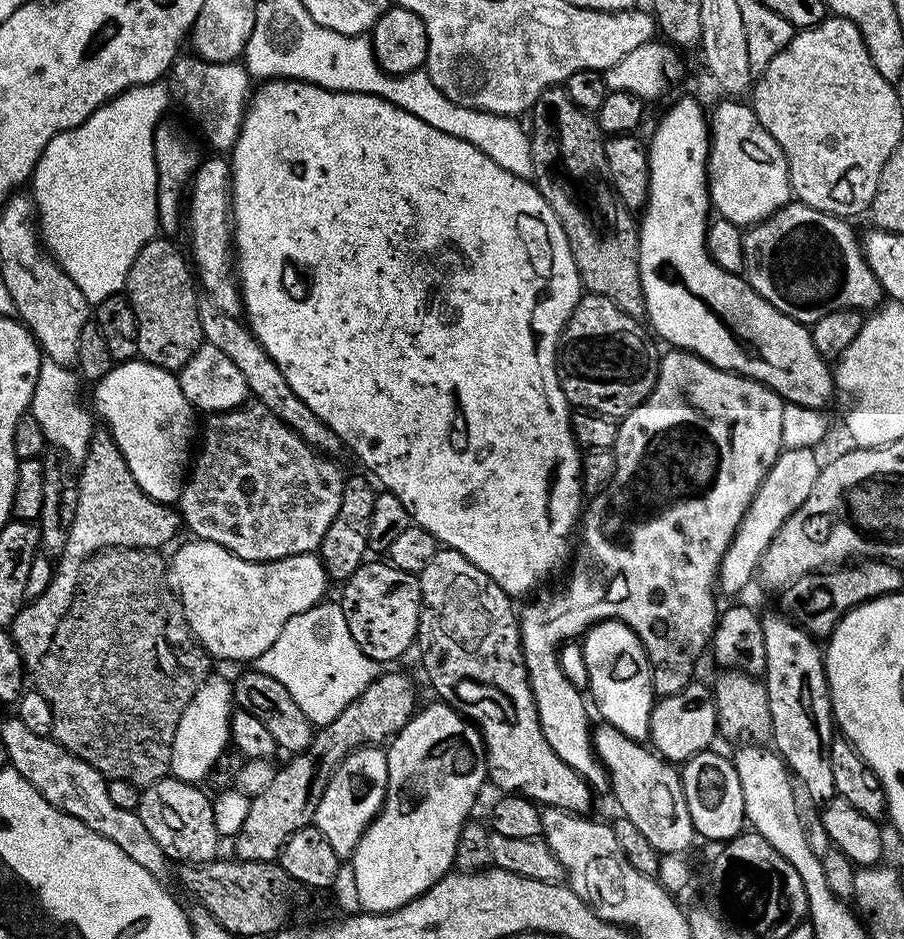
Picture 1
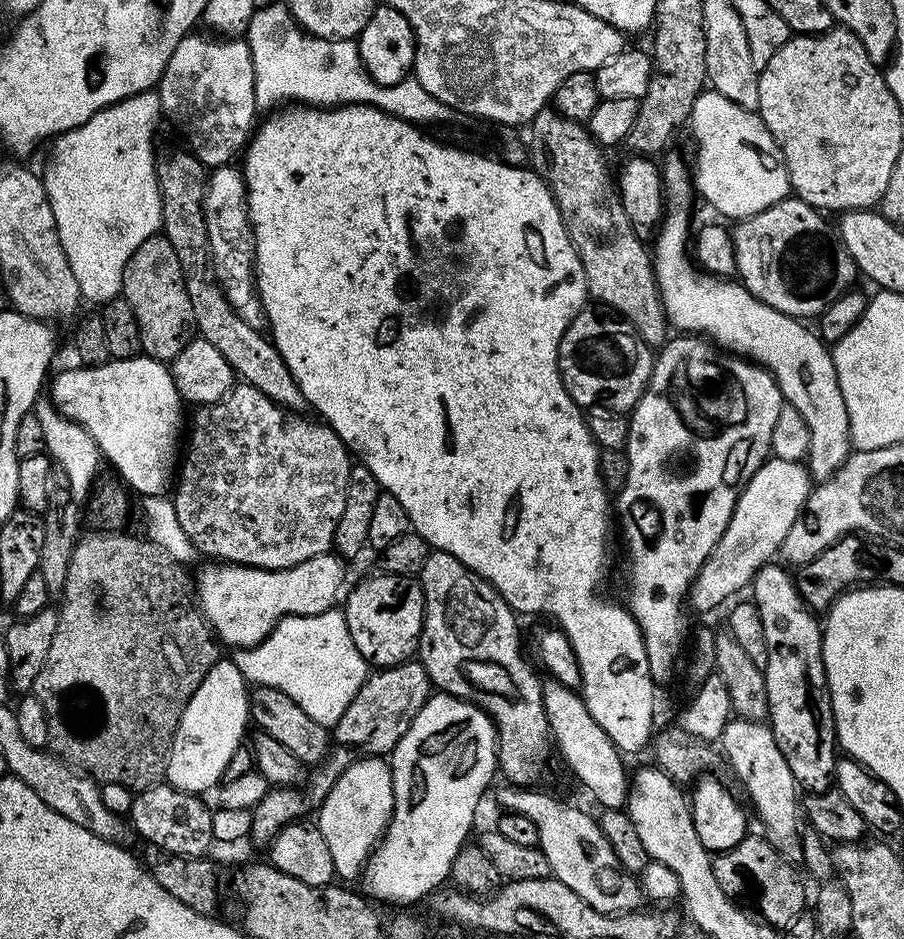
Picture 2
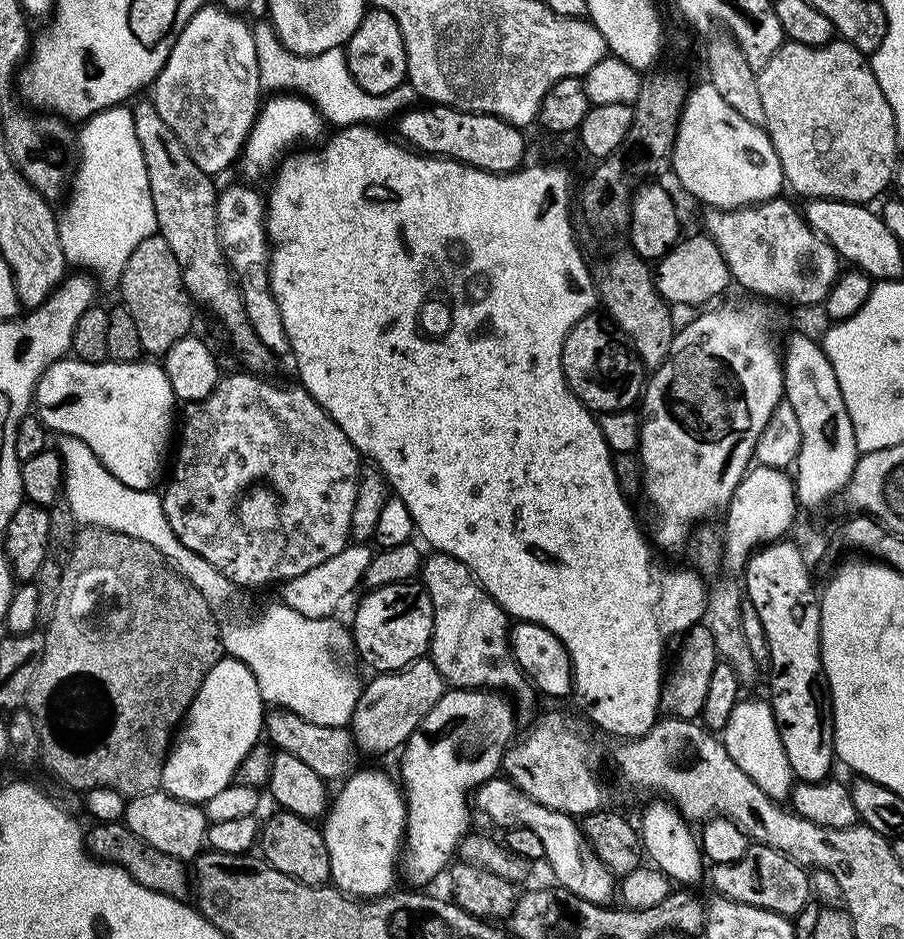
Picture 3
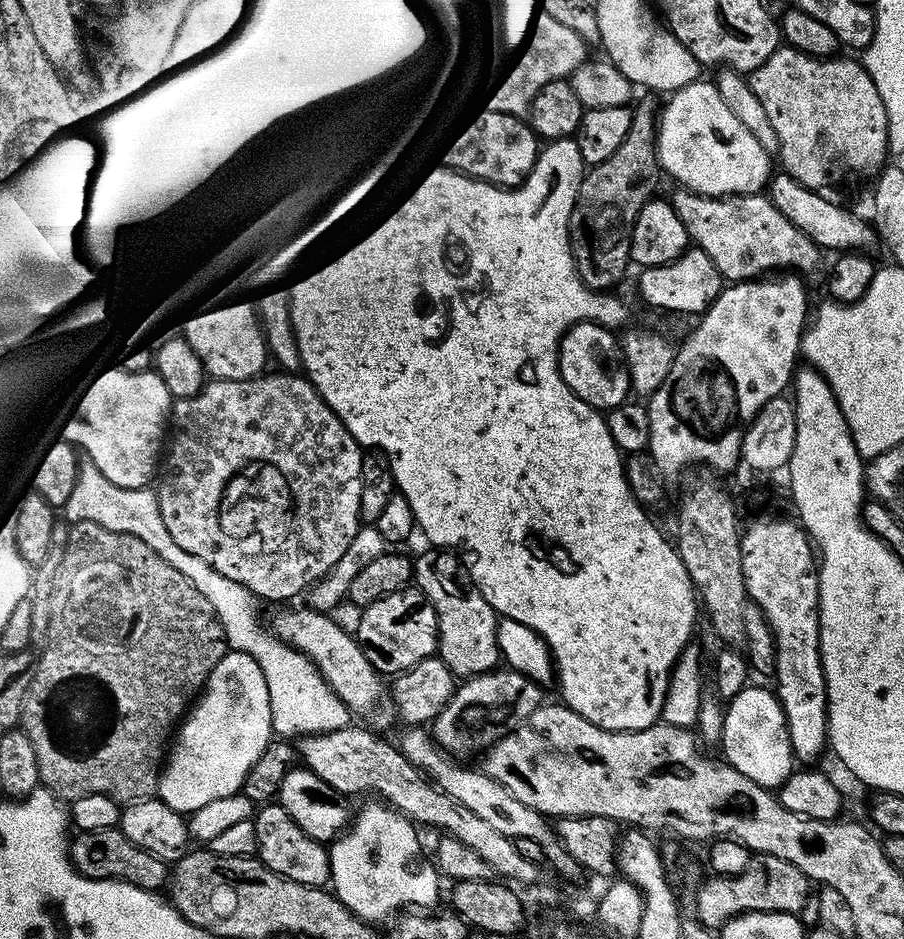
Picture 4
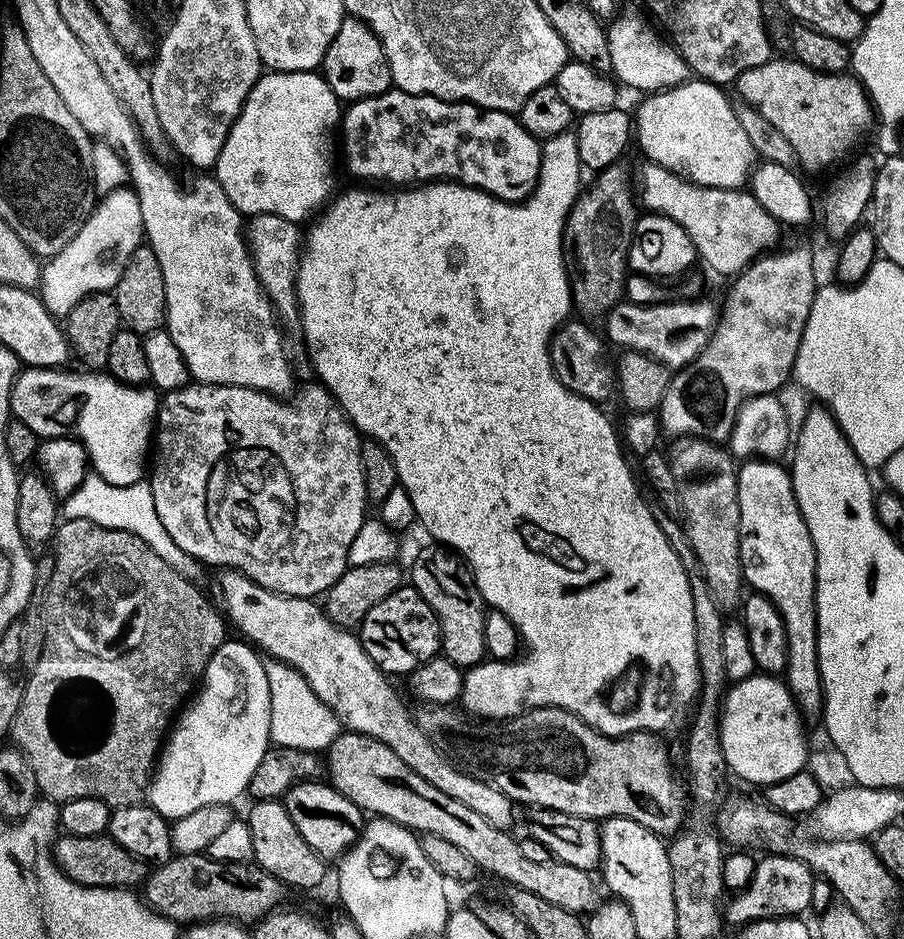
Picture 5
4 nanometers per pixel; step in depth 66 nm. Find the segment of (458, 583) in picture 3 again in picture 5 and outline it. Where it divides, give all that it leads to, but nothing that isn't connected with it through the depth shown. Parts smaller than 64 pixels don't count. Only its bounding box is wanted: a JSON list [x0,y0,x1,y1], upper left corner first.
[411,546,486,670]

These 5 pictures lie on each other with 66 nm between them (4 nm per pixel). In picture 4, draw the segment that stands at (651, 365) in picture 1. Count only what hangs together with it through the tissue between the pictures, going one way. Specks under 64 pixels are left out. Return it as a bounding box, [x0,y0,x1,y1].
[560,322,632,410]

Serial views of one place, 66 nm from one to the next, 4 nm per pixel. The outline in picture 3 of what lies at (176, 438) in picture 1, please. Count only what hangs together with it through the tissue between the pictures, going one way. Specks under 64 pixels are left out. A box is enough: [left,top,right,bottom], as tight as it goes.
[34,358,174,489]

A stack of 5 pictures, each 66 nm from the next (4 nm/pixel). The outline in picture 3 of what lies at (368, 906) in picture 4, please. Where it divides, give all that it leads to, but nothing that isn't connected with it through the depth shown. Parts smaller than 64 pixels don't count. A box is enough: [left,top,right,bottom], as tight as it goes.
[322,768,408,898]

